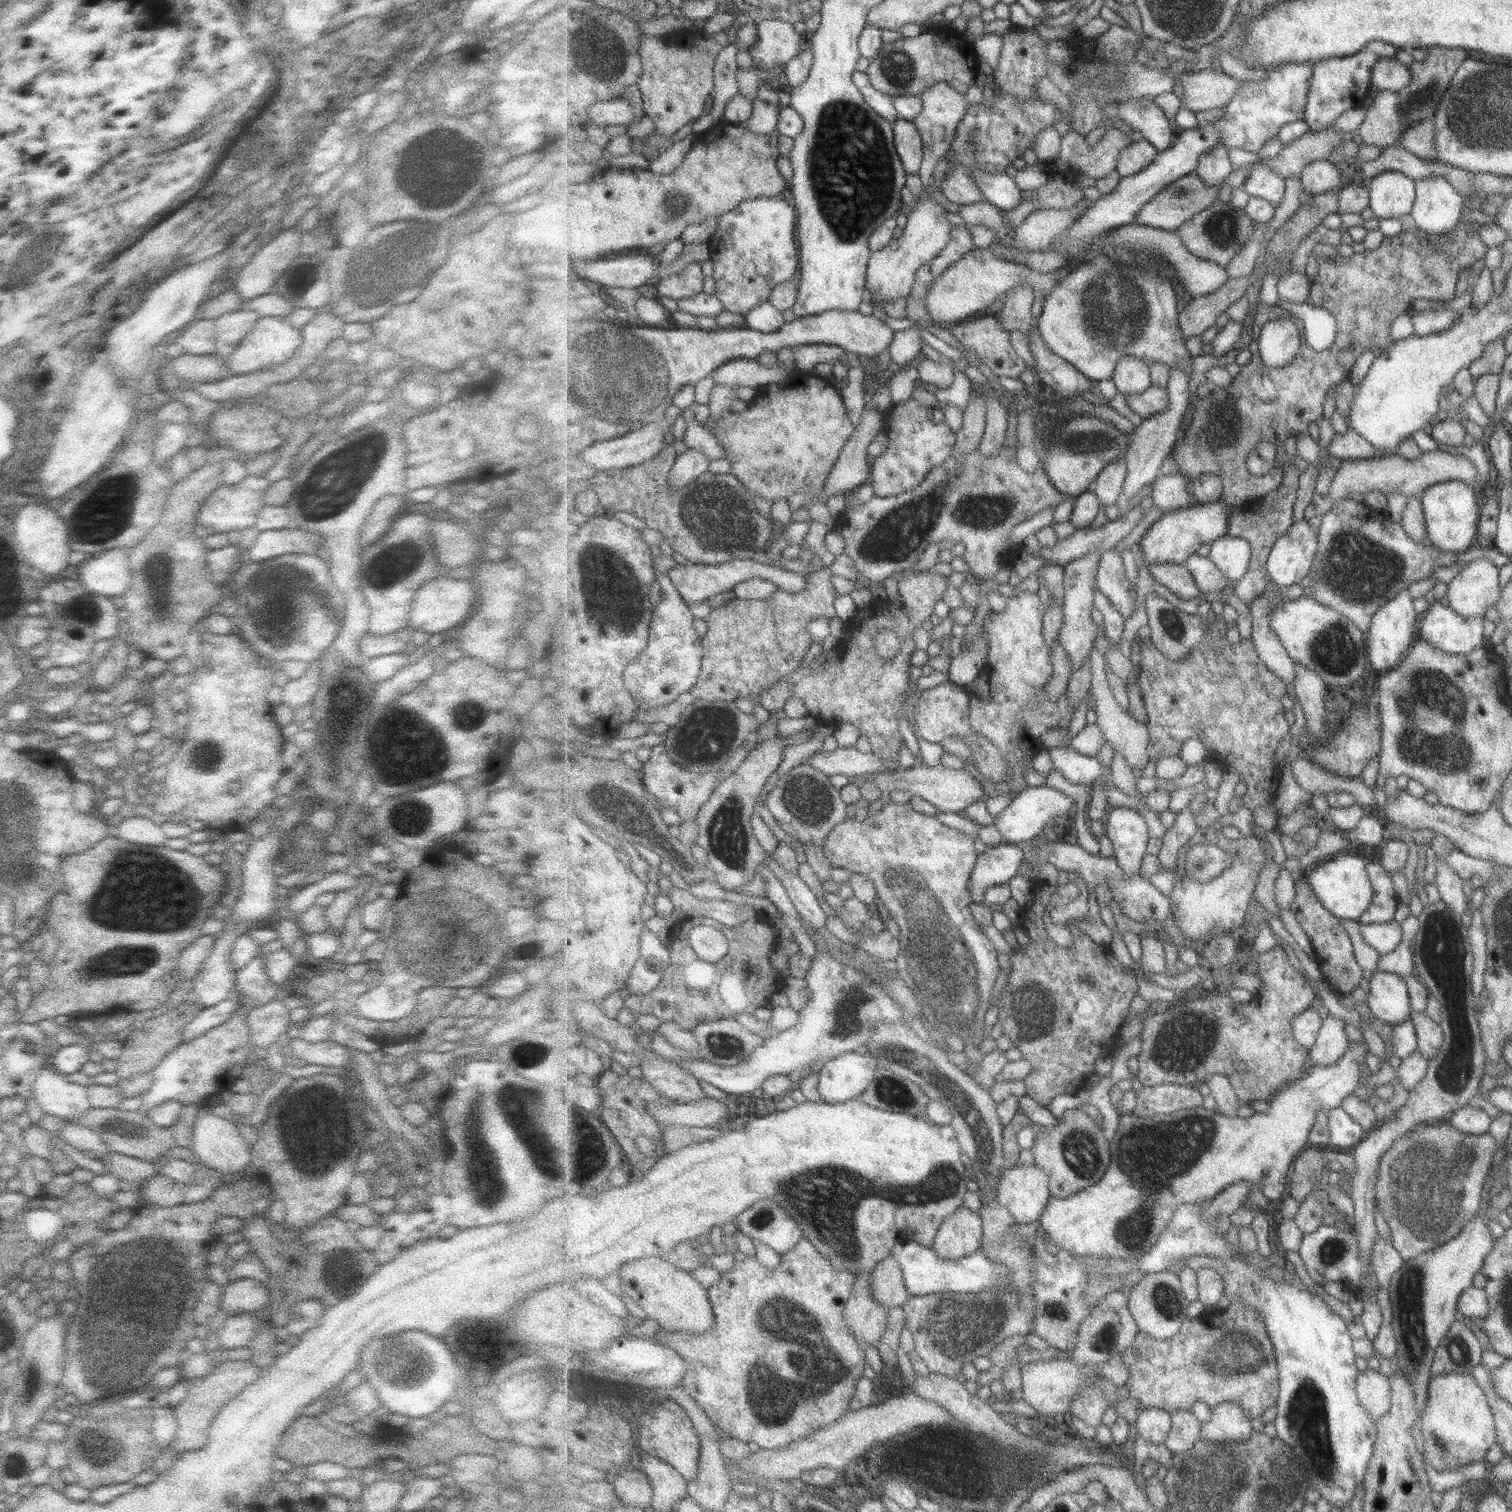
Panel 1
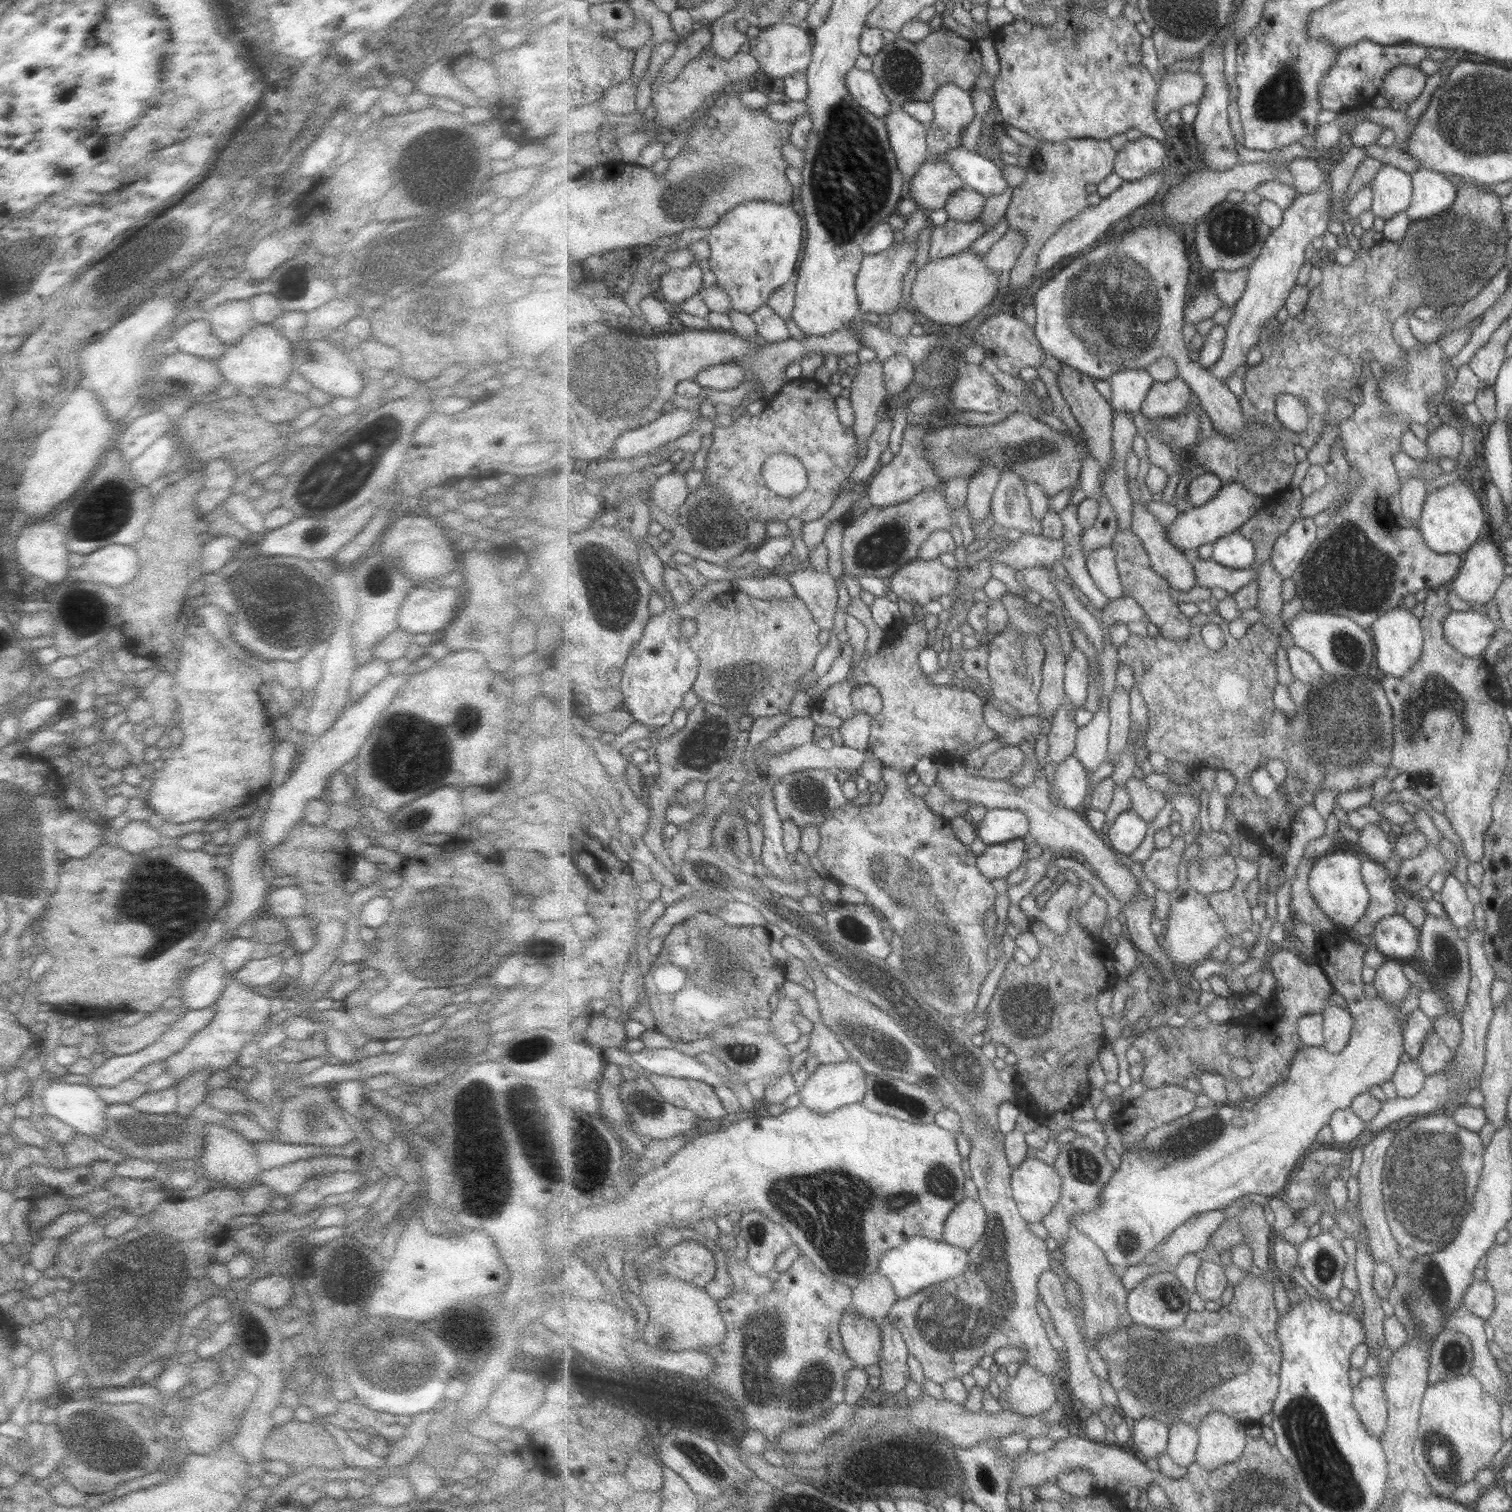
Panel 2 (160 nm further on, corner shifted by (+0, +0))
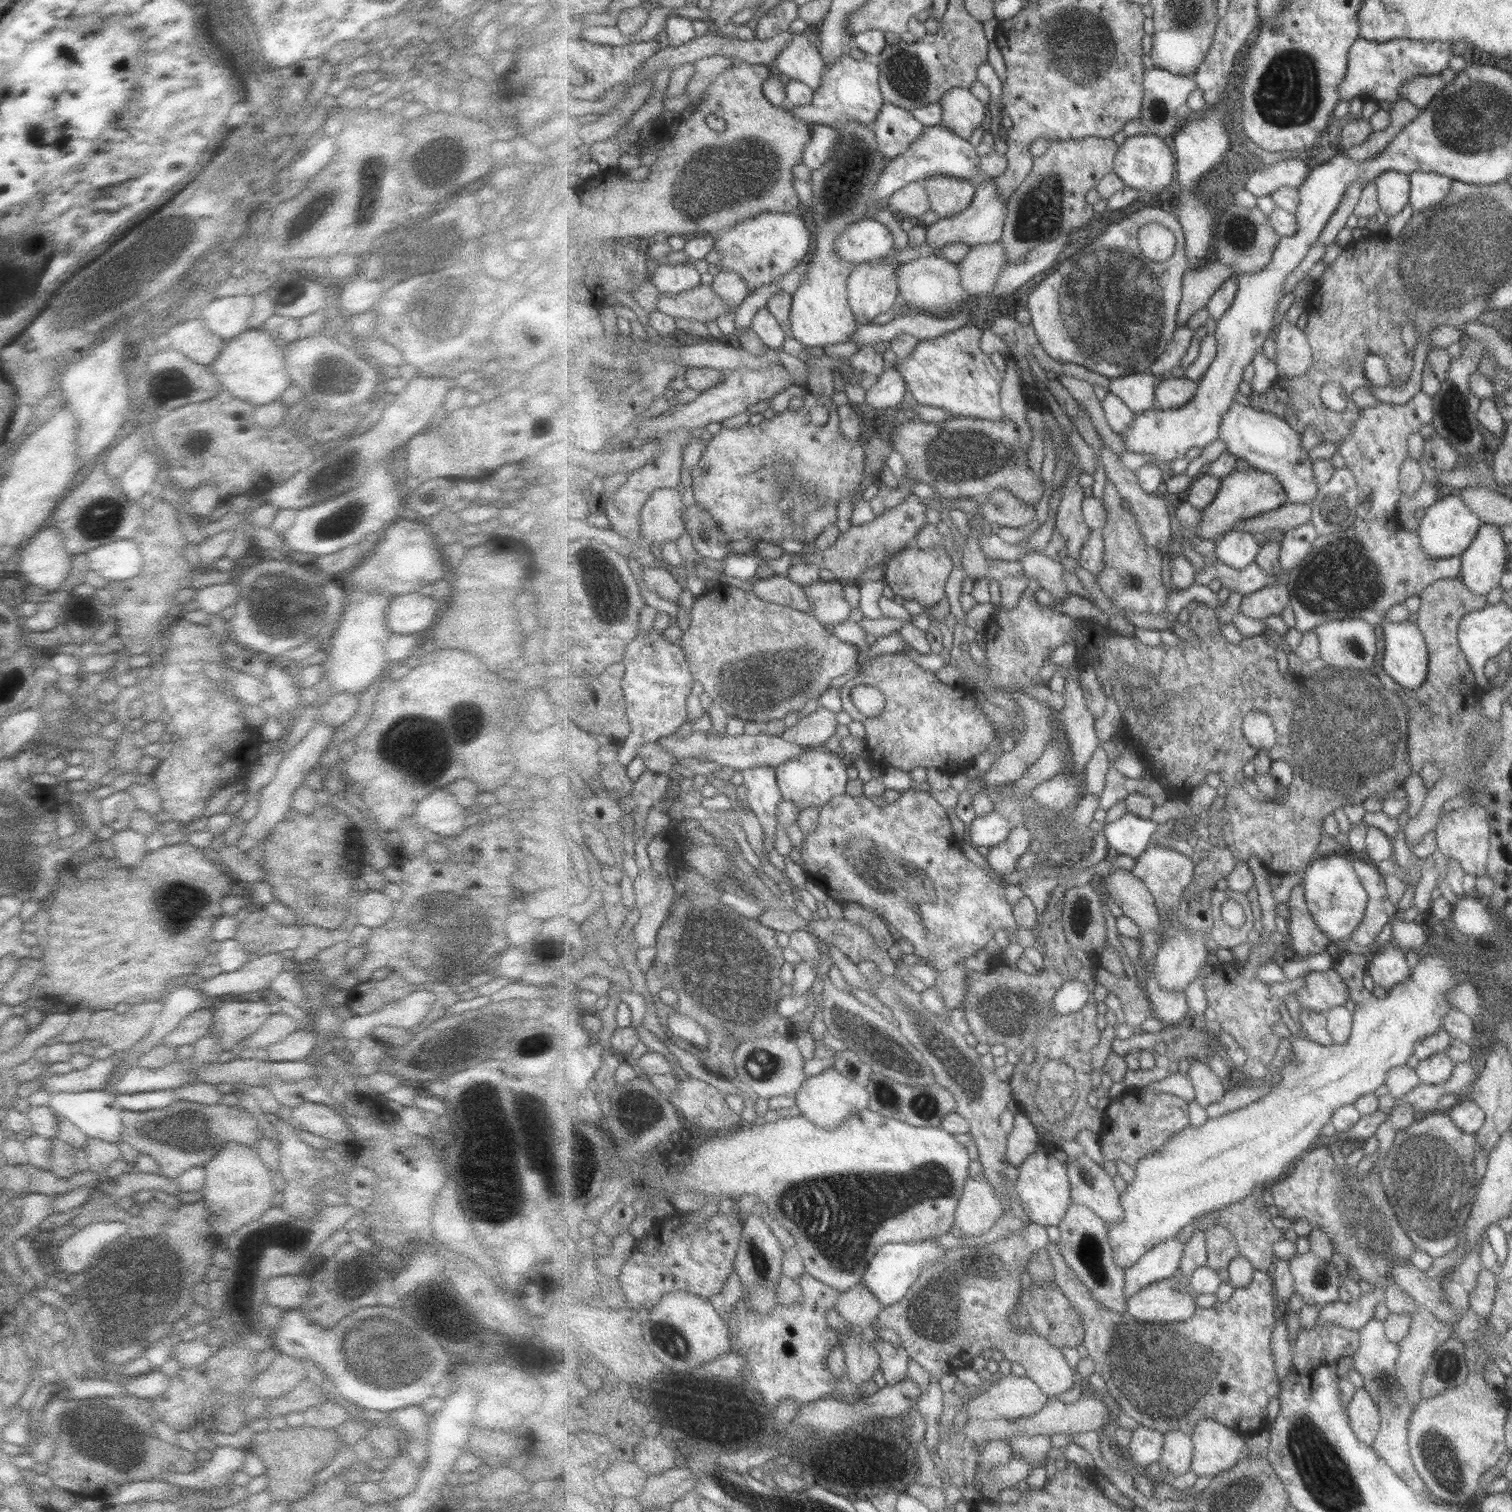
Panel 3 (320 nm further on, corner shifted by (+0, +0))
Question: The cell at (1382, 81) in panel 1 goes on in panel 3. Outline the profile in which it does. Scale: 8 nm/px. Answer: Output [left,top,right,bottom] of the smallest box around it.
[1400,75,1448,111]

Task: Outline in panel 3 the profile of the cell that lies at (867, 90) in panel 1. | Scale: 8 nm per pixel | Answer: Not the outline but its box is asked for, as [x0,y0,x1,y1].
[789,51,886,127]

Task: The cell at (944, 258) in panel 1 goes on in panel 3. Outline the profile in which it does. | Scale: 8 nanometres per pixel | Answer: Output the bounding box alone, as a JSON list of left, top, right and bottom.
[927,179,1008,256]

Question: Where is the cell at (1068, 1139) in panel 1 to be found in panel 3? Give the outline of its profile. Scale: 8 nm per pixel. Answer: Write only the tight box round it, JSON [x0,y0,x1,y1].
[1065,1152,1123,1225]

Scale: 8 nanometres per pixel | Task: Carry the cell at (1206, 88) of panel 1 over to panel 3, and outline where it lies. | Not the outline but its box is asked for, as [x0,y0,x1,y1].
[1141,69,1198,145]

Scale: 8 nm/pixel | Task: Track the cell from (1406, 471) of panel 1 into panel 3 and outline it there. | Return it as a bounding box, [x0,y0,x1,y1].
[1231,502,1312,534]

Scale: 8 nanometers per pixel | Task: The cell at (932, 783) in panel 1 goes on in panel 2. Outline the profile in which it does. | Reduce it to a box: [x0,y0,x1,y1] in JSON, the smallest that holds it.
[938,762,1139,904]

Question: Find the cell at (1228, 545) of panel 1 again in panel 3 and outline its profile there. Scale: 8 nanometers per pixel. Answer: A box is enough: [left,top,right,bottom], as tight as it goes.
[1215,531,1261,570]

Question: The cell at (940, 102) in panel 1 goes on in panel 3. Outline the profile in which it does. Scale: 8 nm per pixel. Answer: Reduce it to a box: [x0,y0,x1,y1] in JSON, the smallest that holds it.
[940,88,988,140]

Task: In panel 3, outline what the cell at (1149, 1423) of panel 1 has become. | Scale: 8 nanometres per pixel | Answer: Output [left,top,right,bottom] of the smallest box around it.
[1127,1425,1165,1469]

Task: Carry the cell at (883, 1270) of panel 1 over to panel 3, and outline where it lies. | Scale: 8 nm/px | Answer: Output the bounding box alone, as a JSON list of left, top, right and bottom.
[834,1282,884,1331]

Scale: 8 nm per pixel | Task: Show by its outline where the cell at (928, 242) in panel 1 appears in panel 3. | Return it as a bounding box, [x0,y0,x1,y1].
[849,262,898,324]

